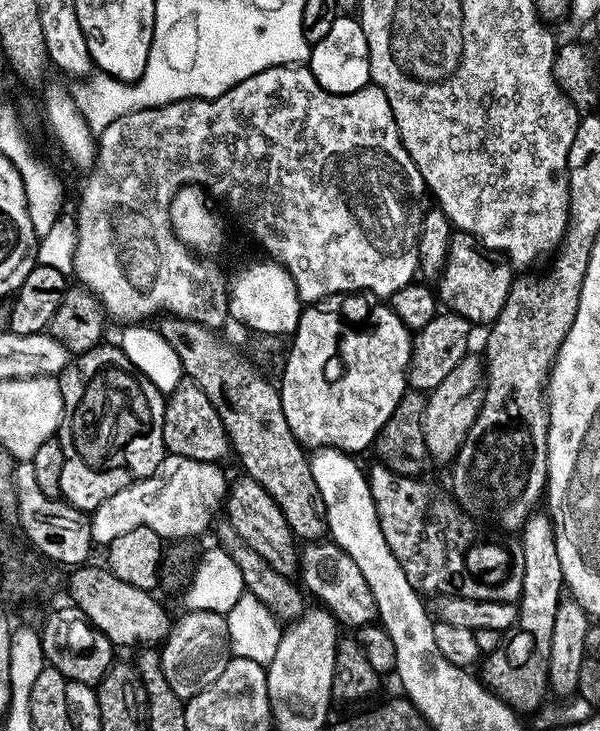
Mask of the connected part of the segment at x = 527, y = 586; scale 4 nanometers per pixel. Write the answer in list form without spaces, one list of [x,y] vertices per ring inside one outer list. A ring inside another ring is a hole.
[[[529,516],[519,536],[523,565],[516,623],[507,633],[506,639],[500,643],[498,650],[483,657],[478,676],[499,700],[506,702],[516,713],[525,714],[524,712],[534,711],[543,702],[544,695],[547,697],[550,692],[550,638],[554,630],[554,614],[566,589],[562,562],[558,562],[558,546],[554,538],[551,516]]]

